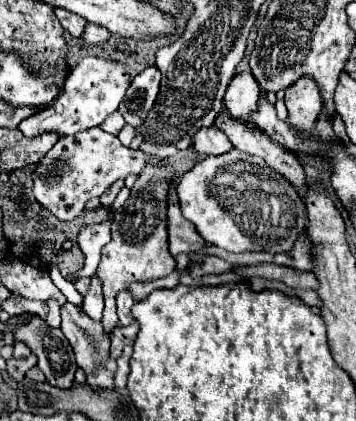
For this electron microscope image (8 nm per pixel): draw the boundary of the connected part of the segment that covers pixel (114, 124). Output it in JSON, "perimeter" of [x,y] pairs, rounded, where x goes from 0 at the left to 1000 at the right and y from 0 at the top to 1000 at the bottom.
{"perimeter":[[[326,264],[315,278],[303,278],[281,302],[287,302],[287,311],[303,311],[303,316],[320,316],[320,321],[331,321],[337,311],[343,311],[343,302],[348,302],[354,292],[348,292],[348,283],[343,283],[343,273]]]}

